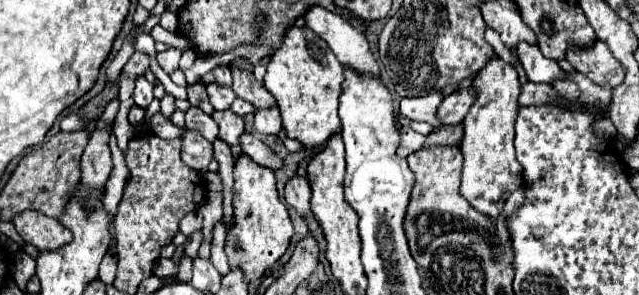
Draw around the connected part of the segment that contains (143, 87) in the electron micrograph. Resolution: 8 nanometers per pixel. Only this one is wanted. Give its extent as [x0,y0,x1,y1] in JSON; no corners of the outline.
[134,77,154,109]

